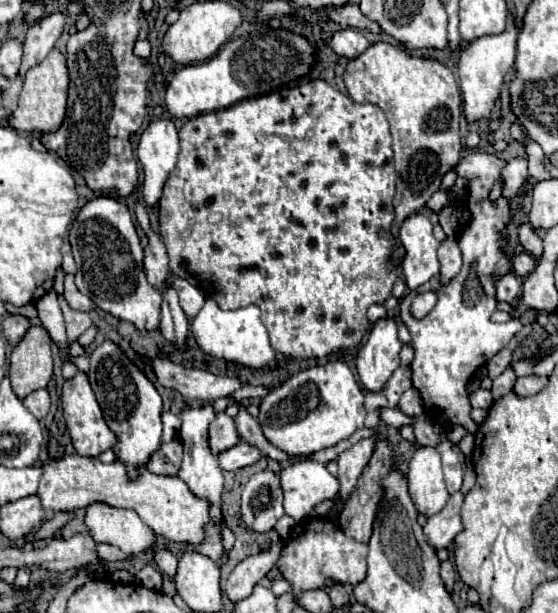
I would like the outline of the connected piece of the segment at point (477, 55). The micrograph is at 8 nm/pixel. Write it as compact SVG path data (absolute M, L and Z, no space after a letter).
M509 18L509 24L505 32L493 34L493 36L481 36L473 42L469 42L459 56L459 86L463 96L463 112L467 122L475 122L481 118L489 118L495 102L499 100L501 86L505 80L505 74L513 68L517 54L517 26L515 20Z

